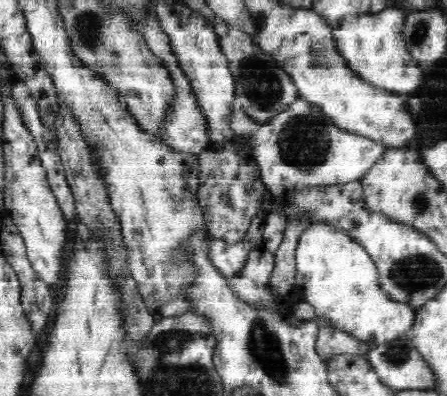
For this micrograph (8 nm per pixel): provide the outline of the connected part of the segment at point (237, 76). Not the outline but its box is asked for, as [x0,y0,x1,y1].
[215,18,300,125]

